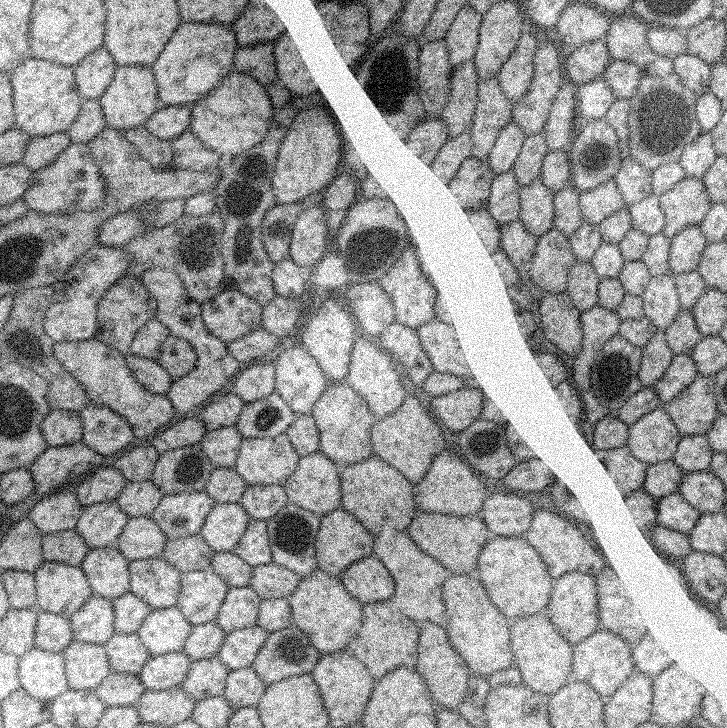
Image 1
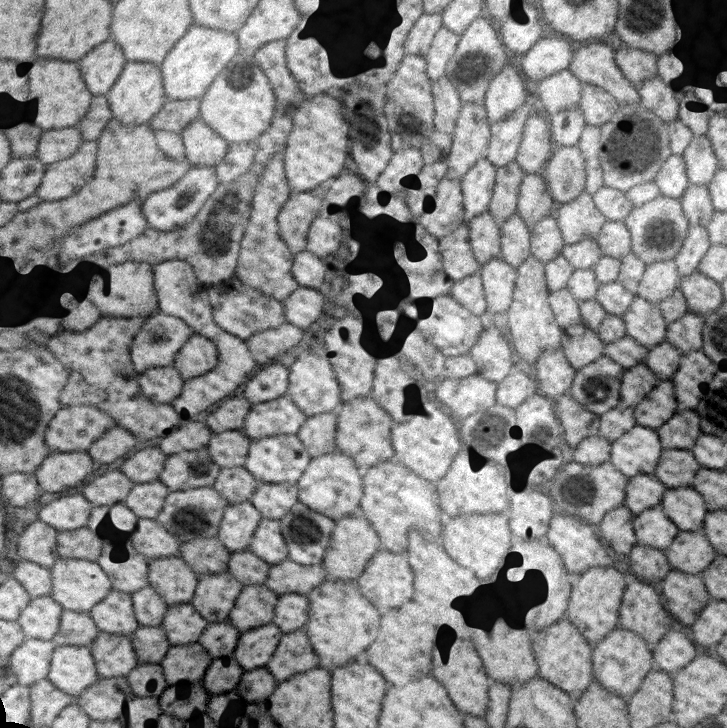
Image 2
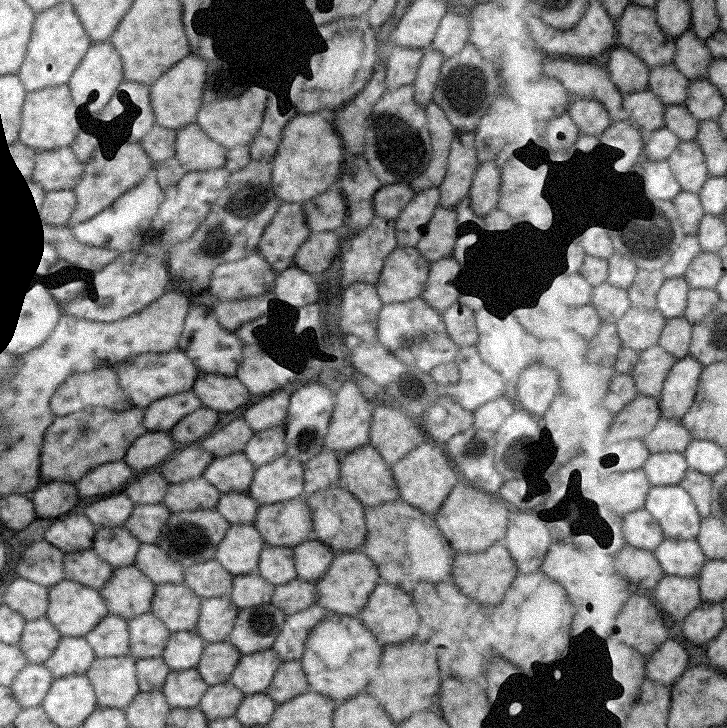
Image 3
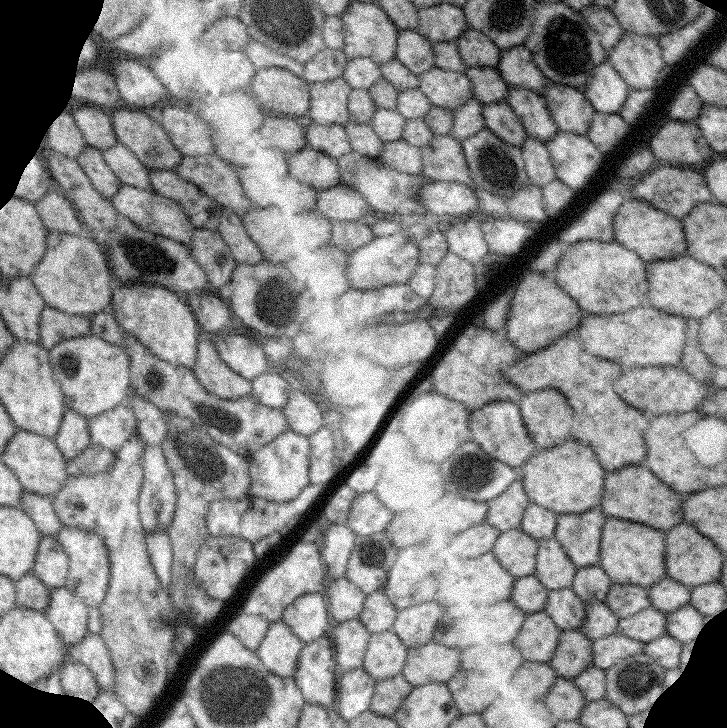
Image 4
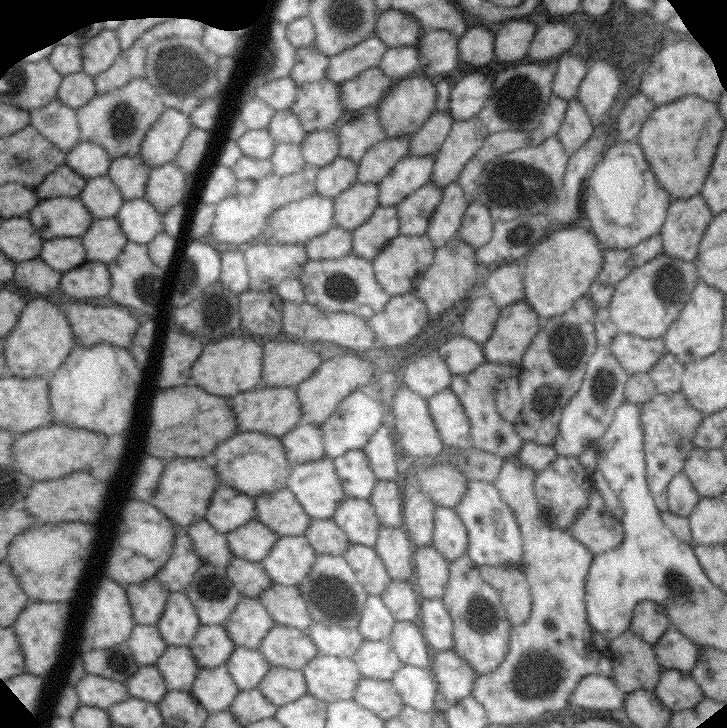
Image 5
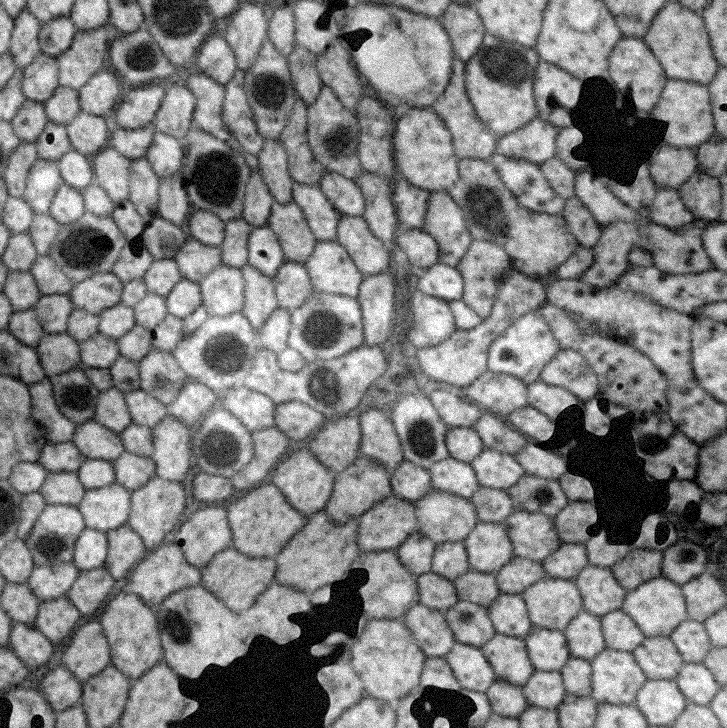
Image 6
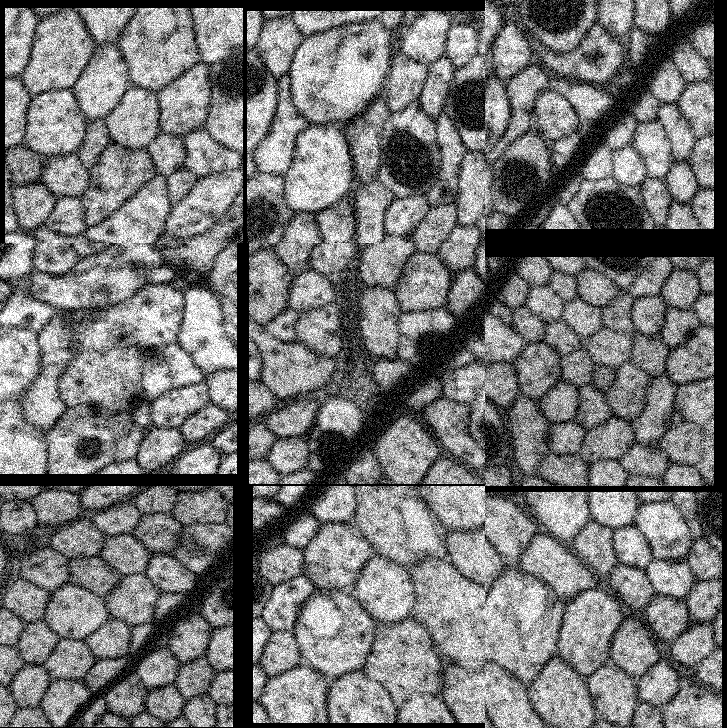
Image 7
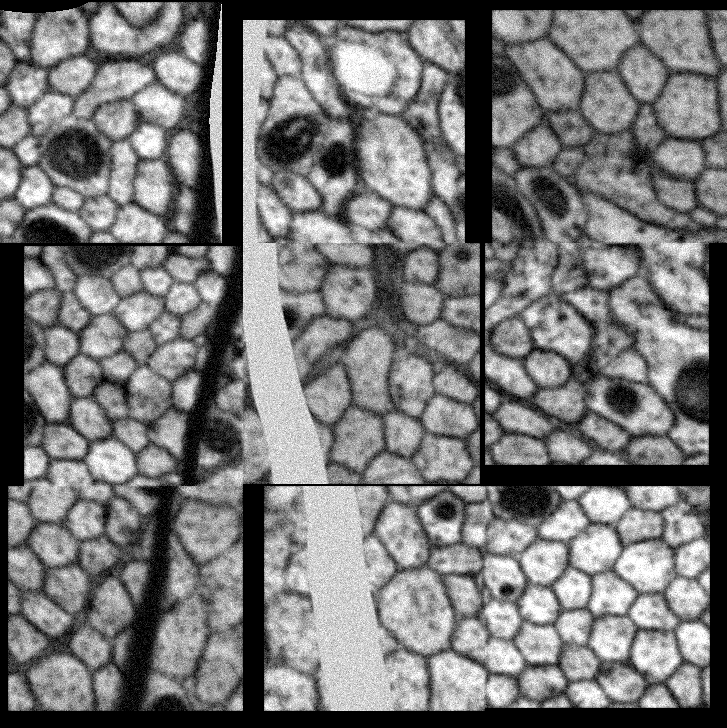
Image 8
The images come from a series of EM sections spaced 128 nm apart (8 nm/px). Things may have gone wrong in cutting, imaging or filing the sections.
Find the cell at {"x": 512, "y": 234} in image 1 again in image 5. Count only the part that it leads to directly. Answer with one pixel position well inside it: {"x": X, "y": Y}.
{"x": 296, "y": 221}

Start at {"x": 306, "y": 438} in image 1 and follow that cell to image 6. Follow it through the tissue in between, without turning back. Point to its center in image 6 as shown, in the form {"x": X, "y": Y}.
{"x": 409, "y": 484}

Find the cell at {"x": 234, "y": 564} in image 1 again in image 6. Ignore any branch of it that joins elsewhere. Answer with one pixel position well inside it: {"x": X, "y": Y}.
{"x": 480, "y": 589}

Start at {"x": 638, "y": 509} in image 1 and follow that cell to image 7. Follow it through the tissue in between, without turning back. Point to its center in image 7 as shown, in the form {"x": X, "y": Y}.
{"x": 594, "y": 546}

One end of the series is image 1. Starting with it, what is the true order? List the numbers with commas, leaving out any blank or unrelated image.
1, 4, 2, 8, 5, 3, 7, 6

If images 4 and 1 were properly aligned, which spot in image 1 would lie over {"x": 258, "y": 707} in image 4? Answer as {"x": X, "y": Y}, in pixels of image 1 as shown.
{"x": 6, "y": 433}

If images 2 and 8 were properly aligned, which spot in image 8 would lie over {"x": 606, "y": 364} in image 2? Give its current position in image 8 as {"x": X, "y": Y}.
{"x": 141, "y": 371}

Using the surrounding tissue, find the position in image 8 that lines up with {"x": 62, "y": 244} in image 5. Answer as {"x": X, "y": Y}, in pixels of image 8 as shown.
{"x": 82, "y": 520}

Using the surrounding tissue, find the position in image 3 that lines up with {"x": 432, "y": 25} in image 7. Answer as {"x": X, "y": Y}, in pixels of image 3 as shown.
{"x": 421, "y": 19}

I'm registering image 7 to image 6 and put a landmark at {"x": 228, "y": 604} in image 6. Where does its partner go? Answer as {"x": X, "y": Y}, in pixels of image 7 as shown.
{"x": 485, "y": 602}

